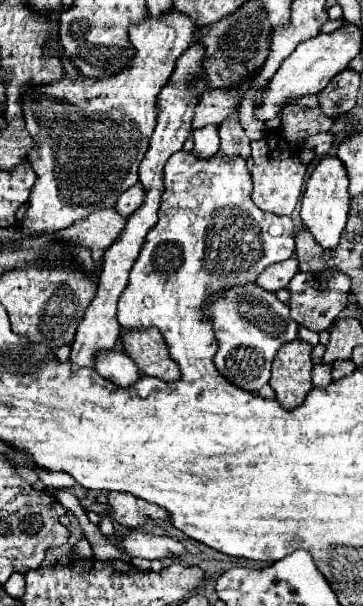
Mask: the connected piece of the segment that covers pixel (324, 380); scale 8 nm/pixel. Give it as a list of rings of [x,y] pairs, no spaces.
[[[317,364],[313,368],[313,386],[325,388],[331,382],[331,366],[327,364]]]

